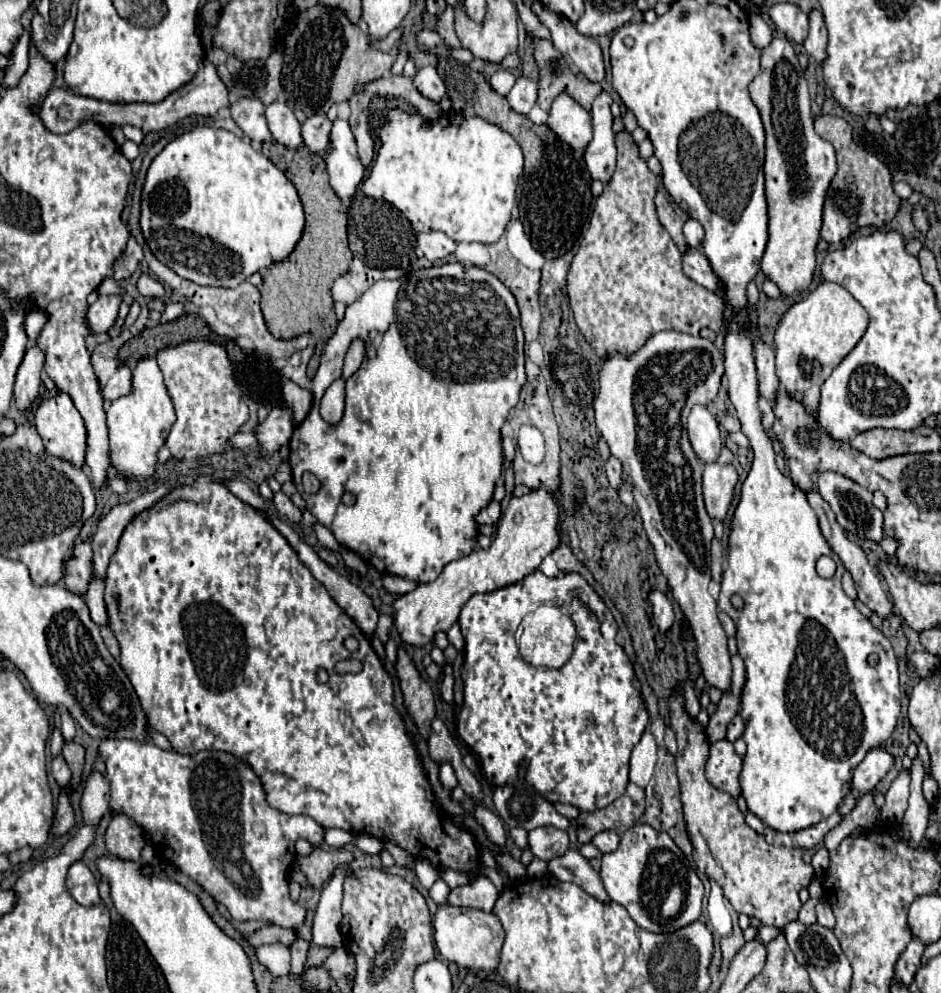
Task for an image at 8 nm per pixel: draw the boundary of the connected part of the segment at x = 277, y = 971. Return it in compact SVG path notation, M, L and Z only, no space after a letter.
M269 944L269 946L259 946L257 948L257 958L263 966L269 968L273 976L283 976L289 974L289 962L291 954L289 948L283 944Z

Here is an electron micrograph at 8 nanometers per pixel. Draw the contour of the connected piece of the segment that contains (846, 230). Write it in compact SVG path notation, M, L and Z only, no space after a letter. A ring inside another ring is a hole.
M819 116L815 118L815 132L833 144L837 152L839 170L831 180L827 198L825 198L825 212L823 212L823 228L821 238L829 244L841 244L841 240L849 238L855 230L865 226L881 228L889 224L901 208L901 198L893 192L891 186L891 172L889 168L877 160L873 154L865 152L851 140L851 126L839 116Z

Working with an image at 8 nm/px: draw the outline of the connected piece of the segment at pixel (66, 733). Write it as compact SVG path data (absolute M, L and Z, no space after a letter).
M65 710L65 712L63 712L63 716L61 716L61 722L63 722L63 726L61 726L63 738L65 738L67 742L71 742L71 740L73 740L73 736L75 736L75 720L73 720L73 718L71 718L71 714Z

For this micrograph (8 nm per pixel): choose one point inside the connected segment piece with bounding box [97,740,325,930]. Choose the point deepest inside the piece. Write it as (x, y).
(207, 814)

